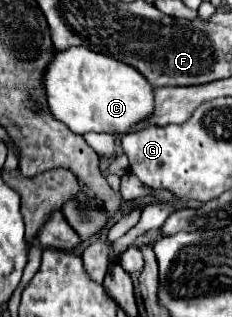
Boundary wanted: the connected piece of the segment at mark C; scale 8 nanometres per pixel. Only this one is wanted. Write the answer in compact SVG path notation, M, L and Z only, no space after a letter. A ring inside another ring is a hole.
M83 46L57 52L43 74L43 86L51 114L75 134L111 132L123 136L137 130L143 120L151 118L155 108L153 86L137 70Z

